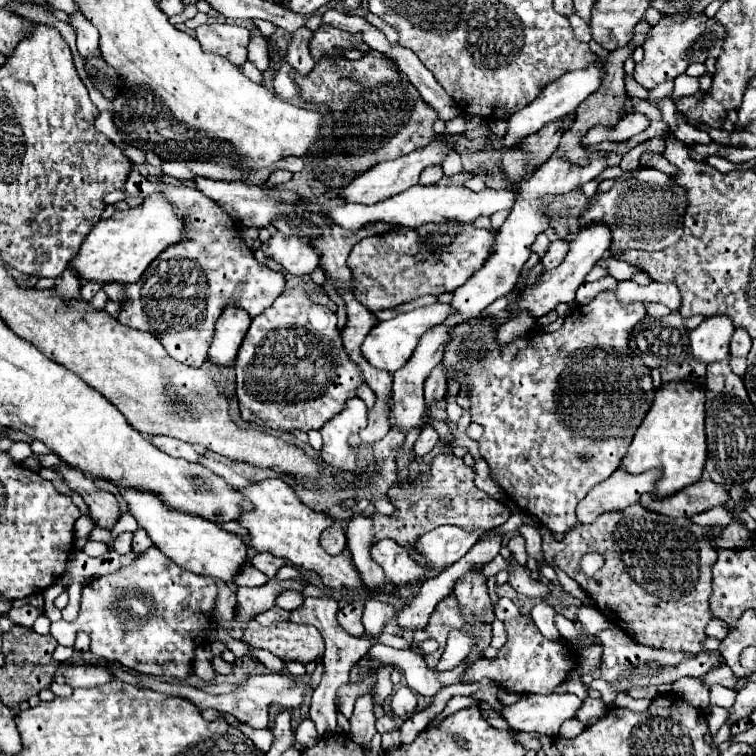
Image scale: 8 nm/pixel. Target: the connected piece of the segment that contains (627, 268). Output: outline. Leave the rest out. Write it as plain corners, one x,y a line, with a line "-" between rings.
608,257
606,259
606,271
608,271
608,275
612,275
614,279
618,279
618,281
624,281
624,279
630,279
636,271
640,271
638,267
634,267
634,265
628,265
628,263
624,263
624,261
618,261
618,259
614,259
614,257

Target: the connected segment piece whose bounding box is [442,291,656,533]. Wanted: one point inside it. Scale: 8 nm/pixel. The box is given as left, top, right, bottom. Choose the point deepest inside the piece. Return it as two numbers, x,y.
559,410

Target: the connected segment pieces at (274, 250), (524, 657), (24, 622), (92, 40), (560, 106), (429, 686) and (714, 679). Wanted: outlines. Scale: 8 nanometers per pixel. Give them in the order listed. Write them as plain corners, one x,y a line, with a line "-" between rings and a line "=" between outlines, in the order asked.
284,233
272,235
272,239
262,245
262,251
292,275
308,275
318,267
320,261
318,253
310,245
302,243
298,237
290,237
=
518,617
518,619
508,619
506,631
508,631
508,641
506,645
498,651
498,659
480,659
472,665
470,677
466,683
480,681
484,677
492,677
502,689
514,691
514,693
534,693
534,695
546,695
552,693
554,687
562,685
566,679
566,673
570,671
570,647
568,643
562,641
548,641
540,635
532,619
528,617
=
24,605
24,607
20,607
20,609
14,609
14,607
12,607
12,609
6,613
6,617
8,617
14,625
32,627
34,621
36,621
36,617
38,617
40,613
42,613
42,611
30,607
30,605
=
80,11
70,17
70,23
76,29
76,47
78,47
78,53
86,61
92,59
96,55
96,51
98,51
98,31
96,31
96,27
92,27
90,21
=
592,65
590,69
580,69
580,71
572,71
566,73
564,77
556,79
554,83
548,83
540,95
536,97
536,101
532,101
530,105
526,105
524,109
516,111
510,119
508,119
508,129
504,135
504,145
506,147
516,147
520,145
526,137
530,137
532,133
538,133
548,121
560,119
566,113
572,113
588,95
592,95
594,91
598,91
600,87
600,69
596,65
=
376,643
368,651
368,655
370,655
370,659
376,659
380,663
392,663
398,669
402,669
404,679
414,693
420,693
424,697
432,697
434,693
438,693
442,689
436,675
426,667
424,657
418,653
394,649
394,647
388,647
384,643
=
720,665
712,671
708,671
704,677
698,677
698,681
706,687
712,687
712,685
724,685
728,689
734,689
736,687
736,677
732,675
732,671
728,669
728,665

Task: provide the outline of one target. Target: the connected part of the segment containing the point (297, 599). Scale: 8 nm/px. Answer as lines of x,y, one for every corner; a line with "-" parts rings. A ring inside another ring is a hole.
282,591
282,593
278,595
278,599
276,599
276,605
278,605
280,609
294,611
294,609
298,609
298,607
302,605
302,601
304,601
302,593
298,593
298,591

